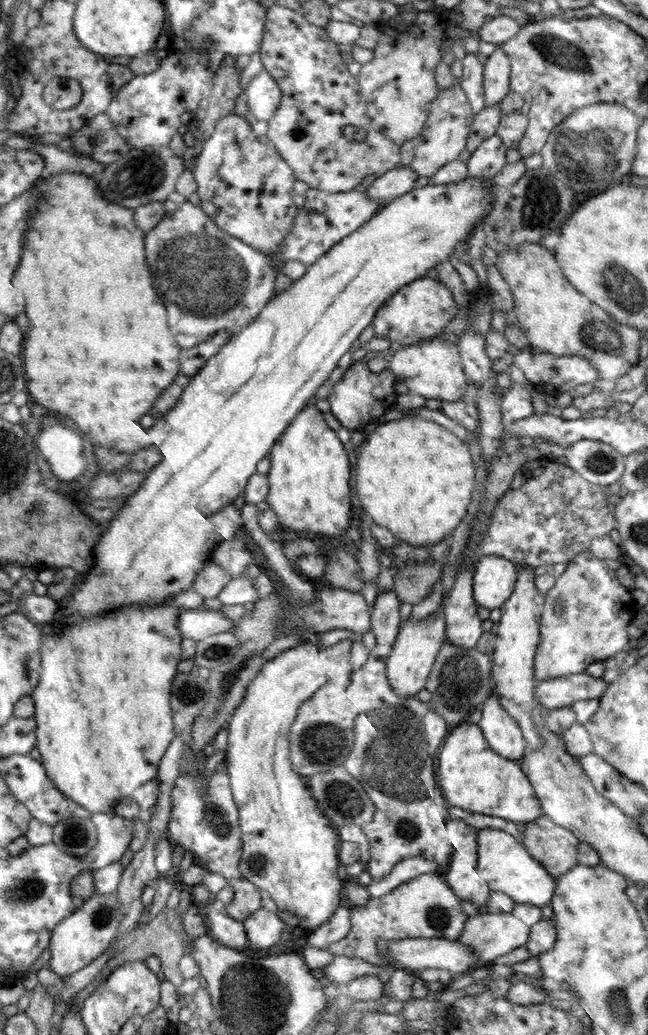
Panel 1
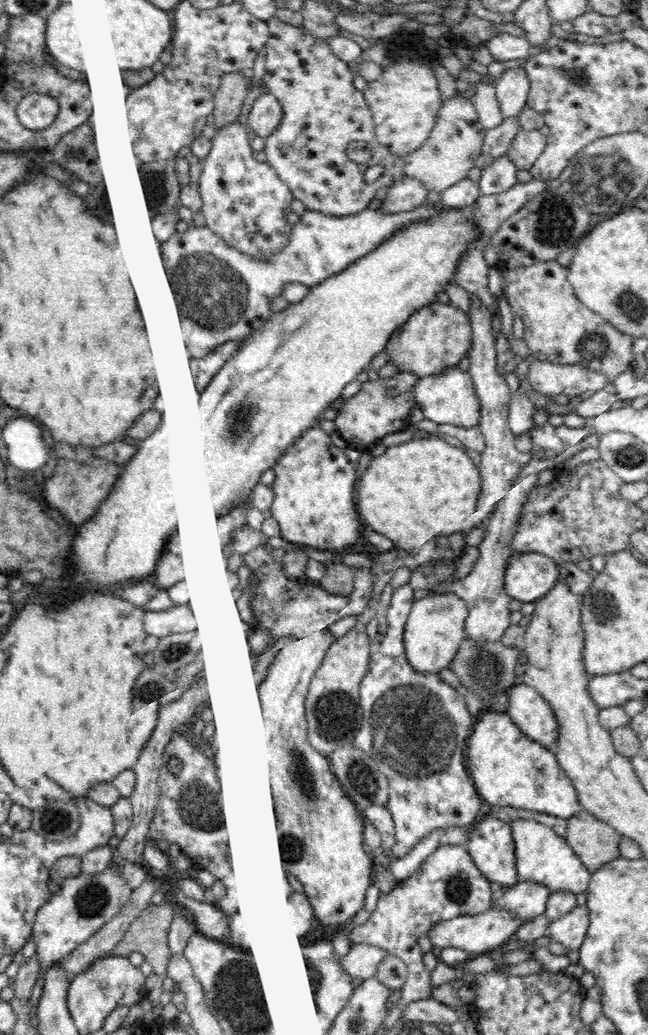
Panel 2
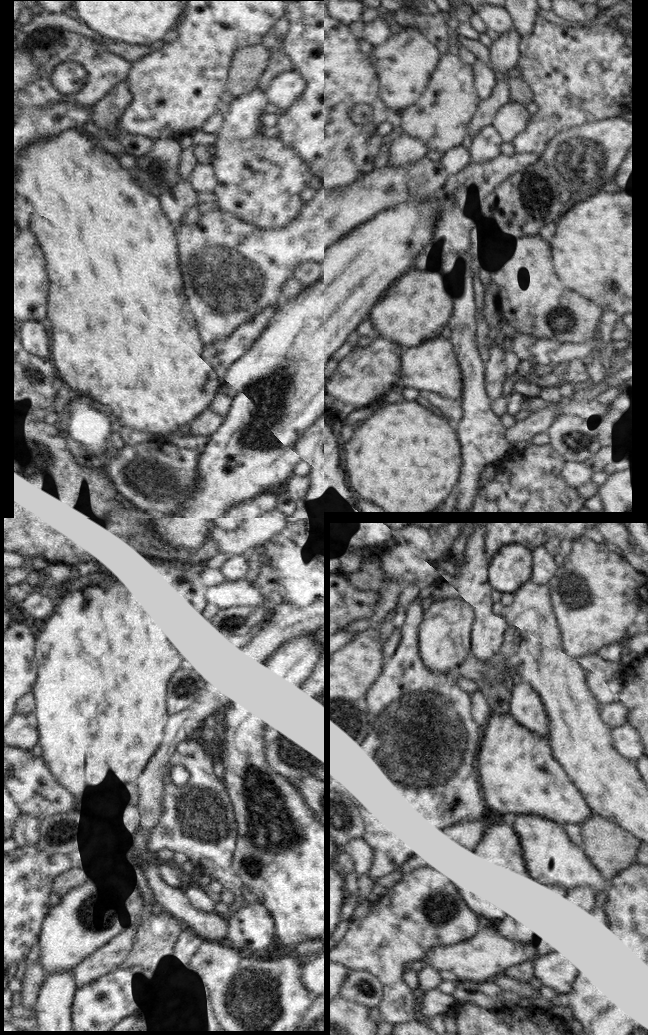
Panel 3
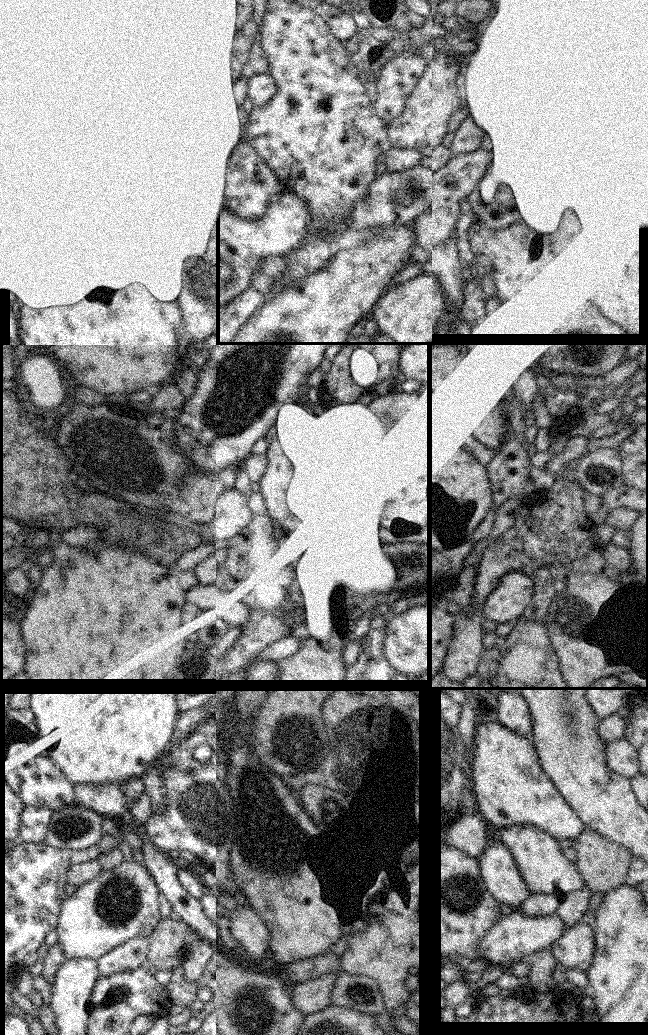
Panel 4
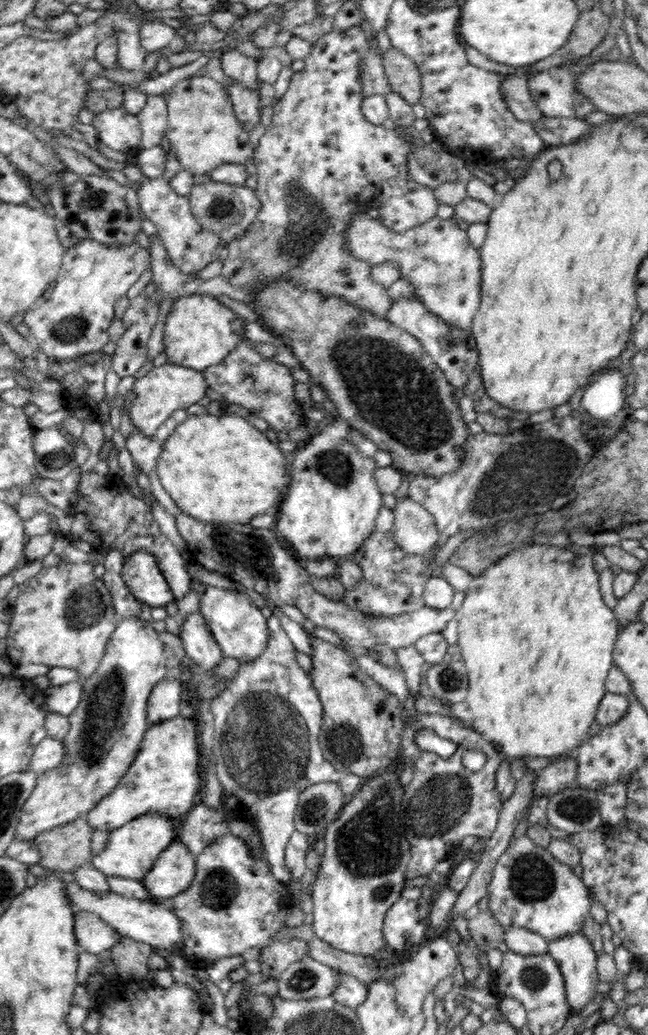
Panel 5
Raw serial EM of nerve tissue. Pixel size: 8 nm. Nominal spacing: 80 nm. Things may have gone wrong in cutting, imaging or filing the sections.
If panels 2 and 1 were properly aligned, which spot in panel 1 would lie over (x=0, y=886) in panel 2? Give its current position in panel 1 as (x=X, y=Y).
(x=19, y=898)

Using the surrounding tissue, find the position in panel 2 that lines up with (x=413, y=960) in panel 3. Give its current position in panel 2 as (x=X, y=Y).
(x=435, y=939)

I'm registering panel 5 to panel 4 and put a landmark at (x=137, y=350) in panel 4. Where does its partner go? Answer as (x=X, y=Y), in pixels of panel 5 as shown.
(x=513, y=374)

